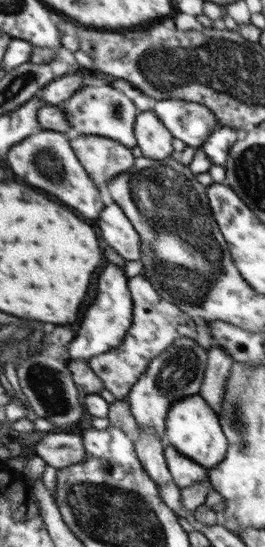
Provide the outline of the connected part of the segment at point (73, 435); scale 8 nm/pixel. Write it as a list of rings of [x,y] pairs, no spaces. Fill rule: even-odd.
[[[78,430],[48,432],[35,446],[36,456],[40,456],[53,468],[65,468],[83,462],[85,447]]]

